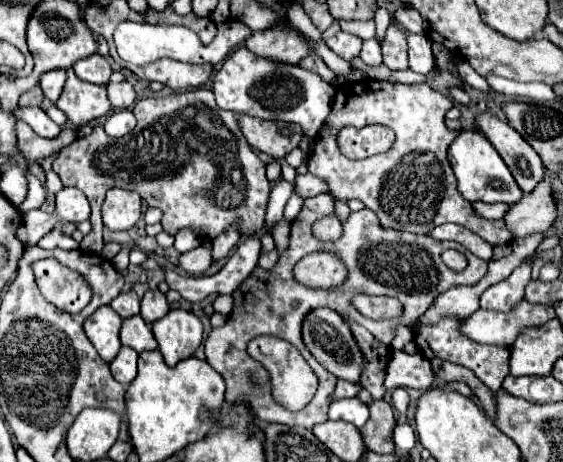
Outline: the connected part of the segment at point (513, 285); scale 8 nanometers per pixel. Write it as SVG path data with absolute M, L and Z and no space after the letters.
M521 262L521 266L503 282L489 286L481 294L481 308L495 312L511 312L523 298L523 290L531 280L531 264Z

